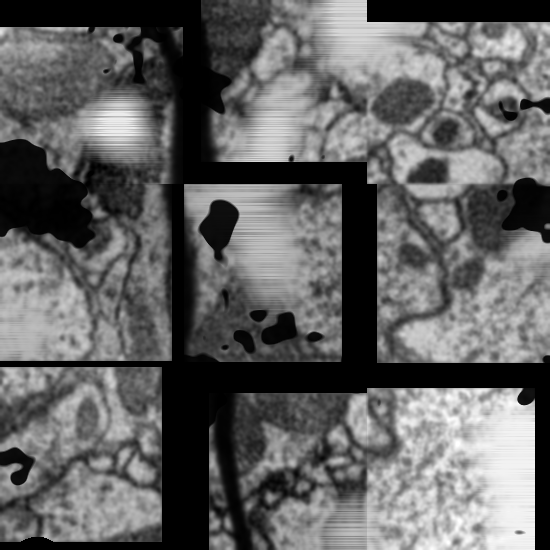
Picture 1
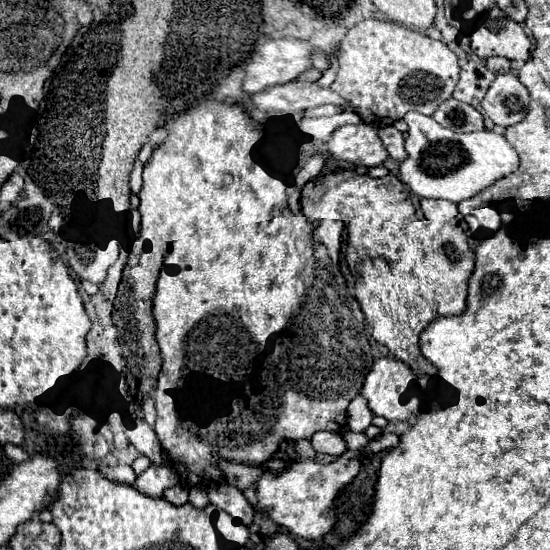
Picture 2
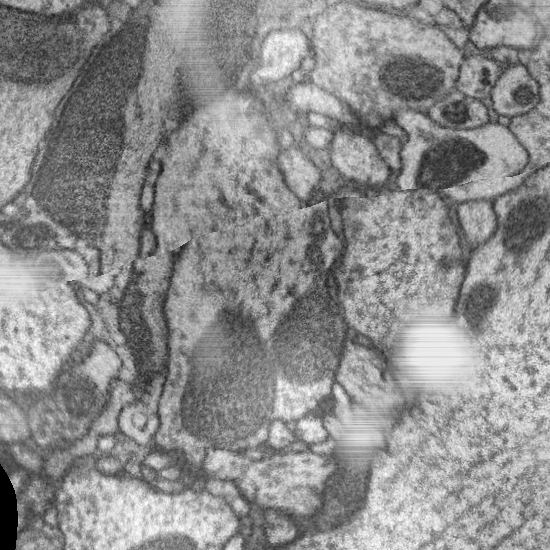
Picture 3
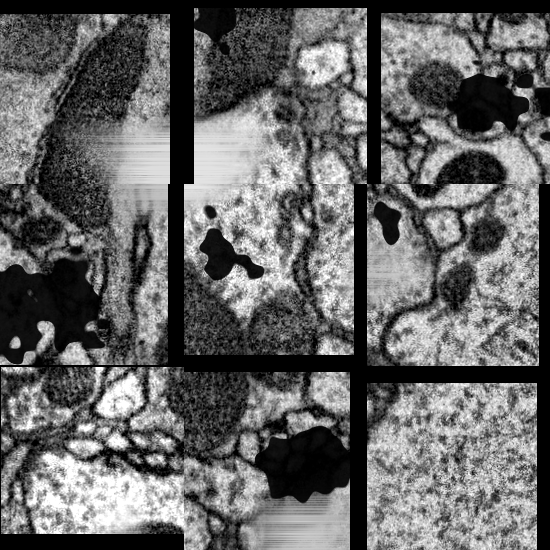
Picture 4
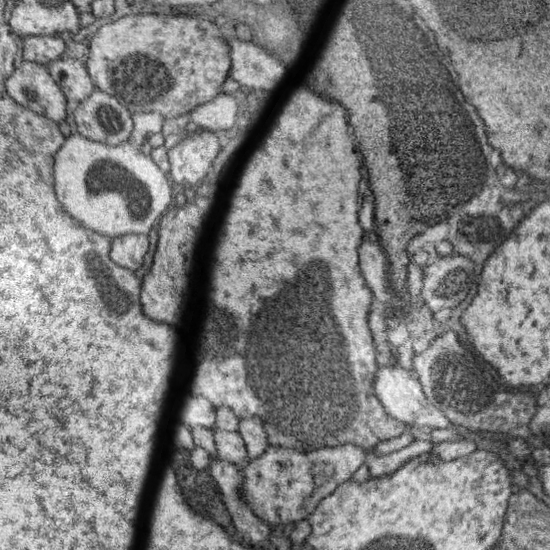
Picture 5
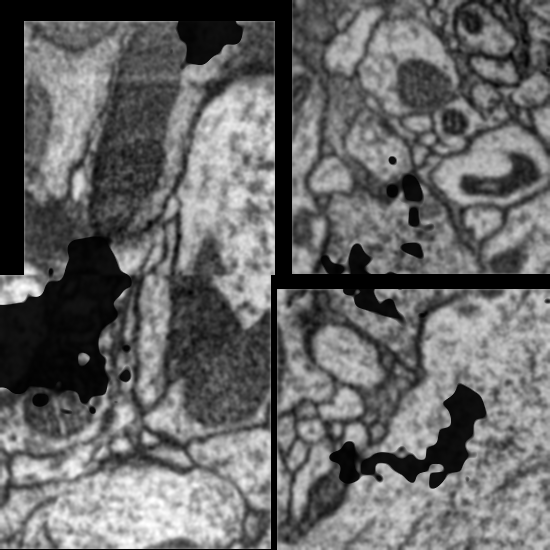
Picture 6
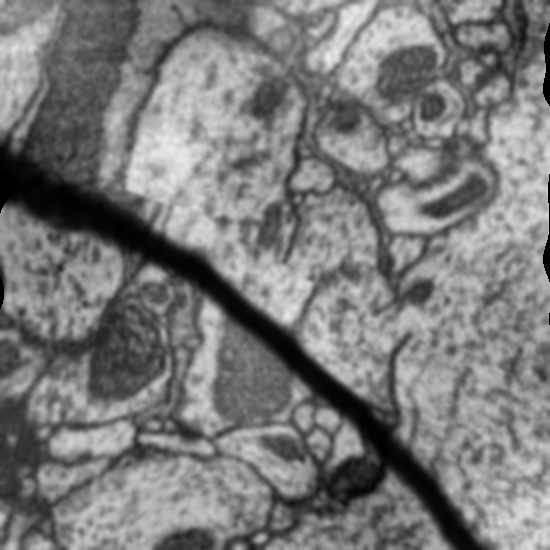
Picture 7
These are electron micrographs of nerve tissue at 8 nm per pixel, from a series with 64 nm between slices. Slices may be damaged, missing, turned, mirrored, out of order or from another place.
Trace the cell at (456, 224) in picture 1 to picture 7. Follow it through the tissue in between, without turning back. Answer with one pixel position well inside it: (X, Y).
(403, 253)

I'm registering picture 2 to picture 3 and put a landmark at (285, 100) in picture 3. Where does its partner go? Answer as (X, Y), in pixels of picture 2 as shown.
(292, 97)

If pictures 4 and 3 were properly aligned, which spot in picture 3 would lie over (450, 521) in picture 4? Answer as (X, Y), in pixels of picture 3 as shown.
(477, 515)

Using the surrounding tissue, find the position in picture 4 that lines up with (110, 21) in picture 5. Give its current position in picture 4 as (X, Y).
(460, 31)

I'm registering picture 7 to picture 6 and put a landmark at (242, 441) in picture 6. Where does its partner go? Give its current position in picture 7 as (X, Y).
(268, 438)

